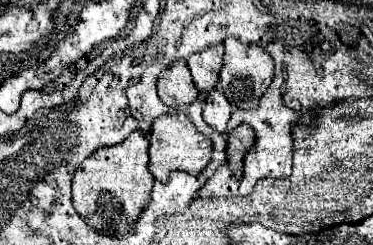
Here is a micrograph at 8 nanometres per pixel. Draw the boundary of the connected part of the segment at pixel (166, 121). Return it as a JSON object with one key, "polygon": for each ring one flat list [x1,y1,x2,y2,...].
{"polygon":[[161,115,153,121,153,127,149,131,149,171,157,181,169,181,169,173,173,171,197,175,207,167,209,157,211,141,201,135,185,115]]}

